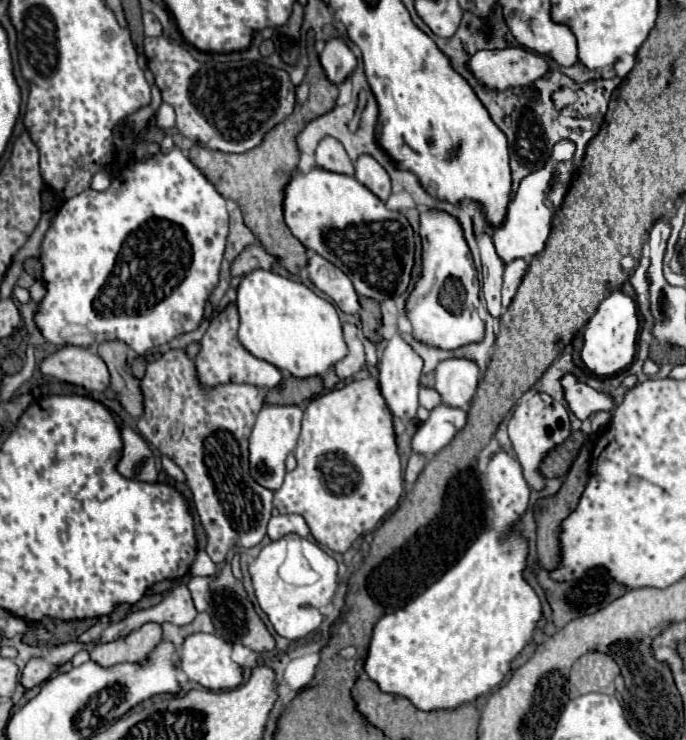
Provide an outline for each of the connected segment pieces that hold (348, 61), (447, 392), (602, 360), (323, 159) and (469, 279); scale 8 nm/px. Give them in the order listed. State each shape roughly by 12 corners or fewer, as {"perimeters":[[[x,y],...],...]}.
{"perimeters":[[[329,39],[319,59],[333,85],[355,71],[355,55],[341,39]],[[473,359],[435,369],[435,389],[449,407],[467,407],[479,385]],[[613,291],[589,319],[581,359],[599,375],[631,365],[637,305]],[[325,137],[315,161],[335,173],[353,175],[353,161],[335,137]],[[421,213],[413,337],[481,341],[479,281],[459,221]]]}

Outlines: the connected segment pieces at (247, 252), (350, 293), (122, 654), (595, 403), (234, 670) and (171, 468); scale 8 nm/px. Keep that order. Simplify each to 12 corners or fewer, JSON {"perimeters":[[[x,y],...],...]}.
{"perimeters":[[[257,243],[247,245],[231,263],[231,277],[257,267],[271,269],[275,259]],[[309,253],[313,285],[343,313],[359,313],[353,283],[333,263]],[[145,623],[129,637],[95,639],[91,659],[103,667],[141,661],[161,641],[161,625]],[[565,373],[561,387],[571,413],[581,421],[617,407],[577,375]],[[193,633],[179,667],[205,689],[239,687],[243,667],[223,637]],[[161,455],[161,465],[175,481],[185,481],[183,473],[169,457]]]}

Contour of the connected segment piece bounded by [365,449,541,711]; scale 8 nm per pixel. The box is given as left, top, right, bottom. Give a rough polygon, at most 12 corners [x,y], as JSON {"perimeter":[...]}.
{"perimeter":[[483,473],[489,529],[381,617],[365,673],[417,709],[487,695],[541,603],[511,531],[529,485]]}

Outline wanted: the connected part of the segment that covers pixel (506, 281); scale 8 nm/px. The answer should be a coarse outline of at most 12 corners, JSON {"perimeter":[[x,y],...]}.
{"perimeter":[[515,259],[503,275],[503,307],[509,307],[527,263]]}

